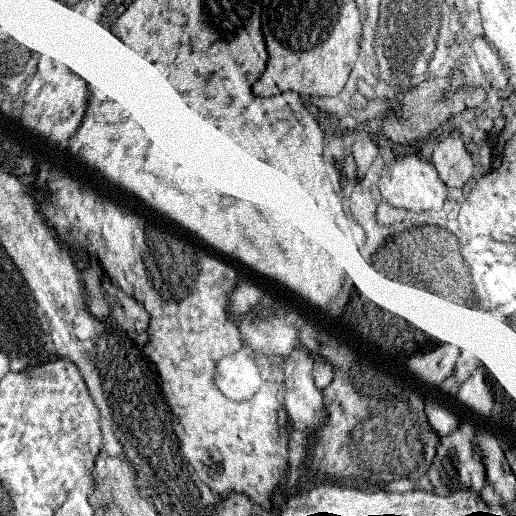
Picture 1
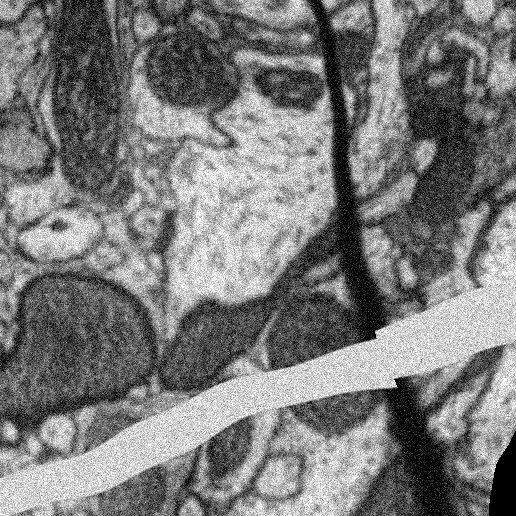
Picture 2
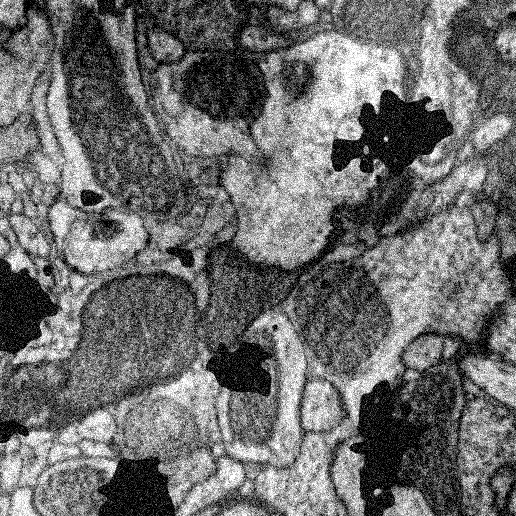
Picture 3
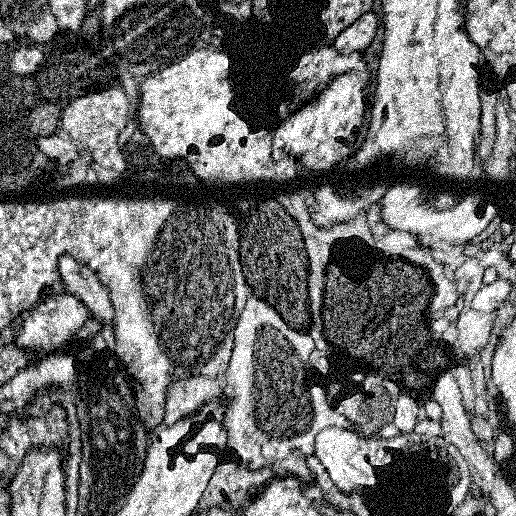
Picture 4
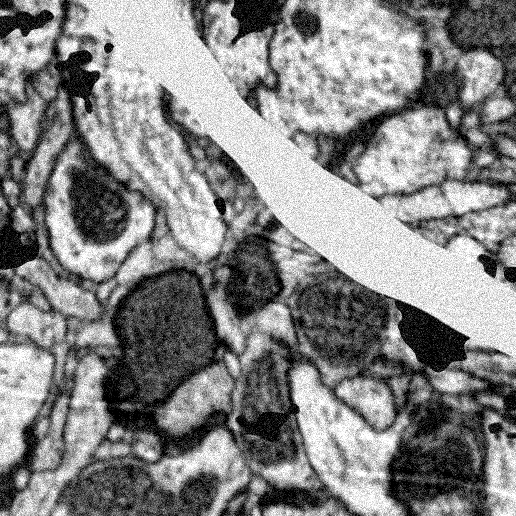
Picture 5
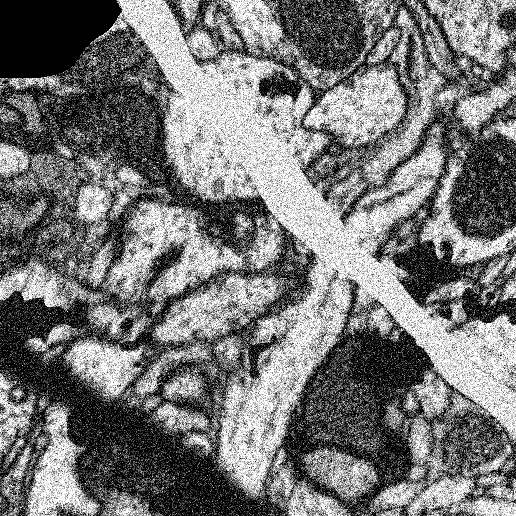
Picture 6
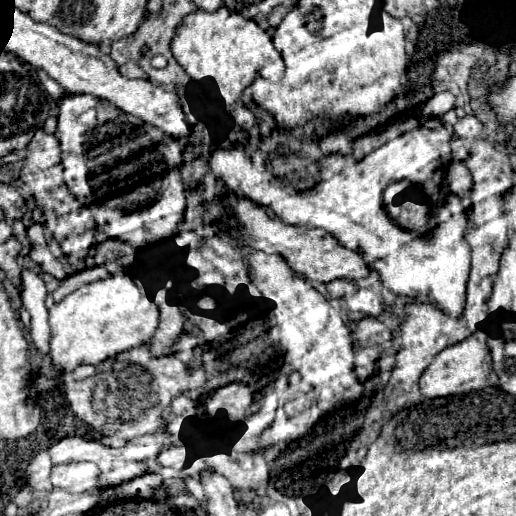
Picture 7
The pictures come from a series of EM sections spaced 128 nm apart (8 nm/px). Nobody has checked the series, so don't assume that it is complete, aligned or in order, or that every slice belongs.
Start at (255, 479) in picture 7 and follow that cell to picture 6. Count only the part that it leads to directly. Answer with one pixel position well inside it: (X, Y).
(469, 440)

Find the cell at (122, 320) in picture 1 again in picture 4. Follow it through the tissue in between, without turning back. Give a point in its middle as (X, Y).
(78, 280)

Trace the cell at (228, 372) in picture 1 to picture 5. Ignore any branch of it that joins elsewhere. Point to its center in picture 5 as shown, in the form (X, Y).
(375, 401)

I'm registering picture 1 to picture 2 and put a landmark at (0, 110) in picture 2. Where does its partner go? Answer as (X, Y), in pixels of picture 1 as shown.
(495, 43)

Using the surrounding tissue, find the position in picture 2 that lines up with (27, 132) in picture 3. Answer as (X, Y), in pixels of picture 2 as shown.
(6, 122)

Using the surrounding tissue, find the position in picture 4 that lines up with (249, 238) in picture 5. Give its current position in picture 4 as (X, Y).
(273, 205)

